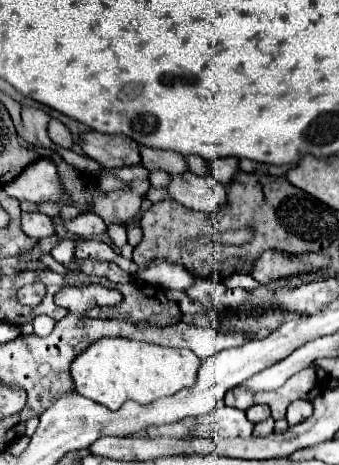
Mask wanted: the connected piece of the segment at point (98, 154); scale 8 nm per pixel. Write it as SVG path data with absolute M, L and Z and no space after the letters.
M87 130L79 138L79 146L85 156L105 168L119 168L141 162L137 144L123 134L99 134L95 130Z

